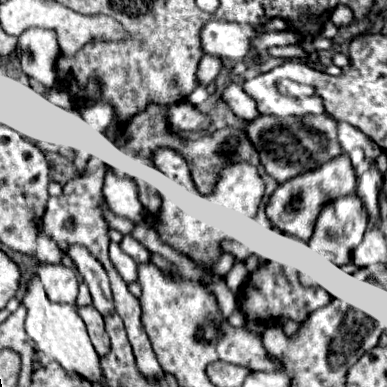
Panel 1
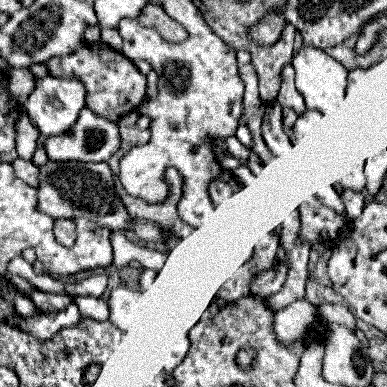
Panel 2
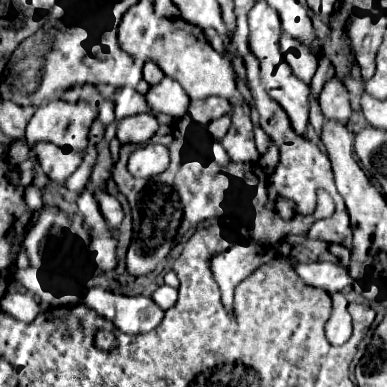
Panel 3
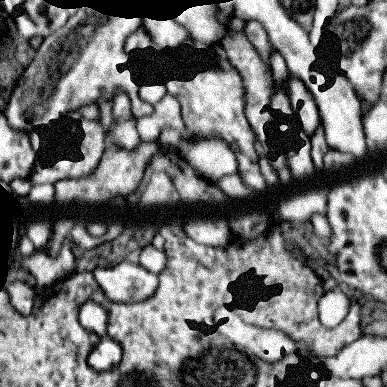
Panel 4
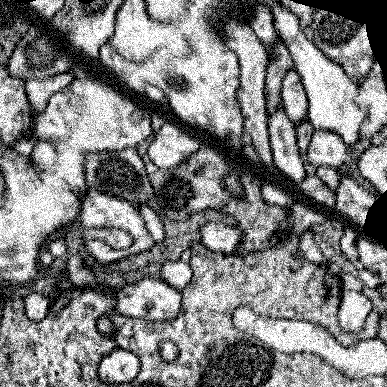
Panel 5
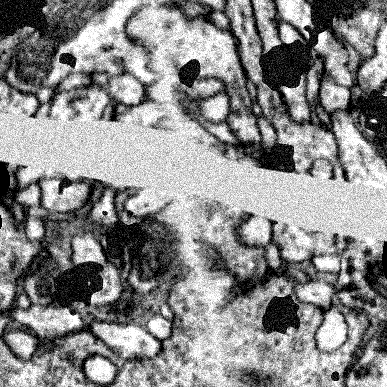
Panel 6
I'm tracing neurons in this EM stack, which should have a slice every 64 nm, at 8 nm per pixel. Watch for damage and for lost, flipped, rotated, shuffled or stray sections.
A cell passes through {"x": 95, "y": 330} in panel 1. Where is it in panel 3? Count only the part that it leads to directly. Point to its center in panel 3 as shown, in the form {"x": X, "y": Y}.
{"x": 304, "y": 64}

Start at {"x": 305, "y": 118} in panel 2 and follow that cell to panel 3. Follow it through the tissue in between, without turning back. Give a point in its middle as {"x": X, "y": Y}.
{"x": 335, "y": 101}

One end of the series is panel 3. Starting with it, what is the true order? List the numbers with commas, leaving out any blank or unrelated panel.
3, 6, 4, 5, 1, 2

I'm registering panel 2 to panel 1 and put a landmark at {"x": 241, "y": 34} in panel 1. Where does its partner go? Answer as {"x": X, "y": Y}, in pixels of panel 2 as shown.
{"x": 111, "y": 309}

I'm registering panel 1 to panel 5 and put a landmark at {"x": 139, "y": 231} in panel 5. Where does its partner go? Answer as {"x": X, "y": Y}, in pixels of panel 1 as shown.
{"x": 263, "y": 98}

